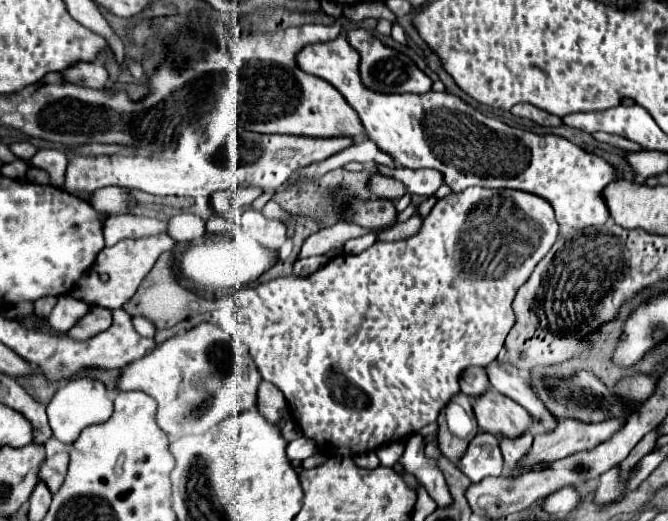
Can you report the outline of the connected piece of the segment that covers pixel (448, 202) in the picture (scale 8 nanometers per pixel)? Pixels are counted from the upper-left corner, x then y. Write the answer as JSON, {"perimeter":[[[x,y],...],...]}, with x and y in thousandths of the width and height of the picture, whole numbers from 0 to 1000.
{"perimeter":[[[701,359],[689,370],[674,370],[659,382],[641,417],[635,417],[635,432],[626,451],[617,451],[605,463],[563,463],[557,474],[536,489],[503,489],[491,501],[479,520],[464,532],[416,532],[398,543],[389,543],[377,555],[362,555],[350,562],[353,597],[365,612],[365,628],[359,639],[359,655],[371,666],[374,685],[380,689],[395,731],[413,739],[437,789],[440,812],[452,823],[455,839],[467,843],[482,869],[491,877],[530,877],[536,869],[551,869],[566,862],[581,846],[602,846],[611,835],[629,827],[641,812],[650,812],[659,789],[674,774],[680,758],[686,758],[689,716],[695,708],[713,701],[728,704],[743,693],[754,655],[772,624],[772,601],[766,578],[778,547],[784,547],[805,509],[805,501],[823,482],[829,463],[835,459],[835,432],[829,420],[829,401],[814,386],[814,378],[802,378],[796,370],[781,370],[775,363],[725,363],[725,359]]]}

